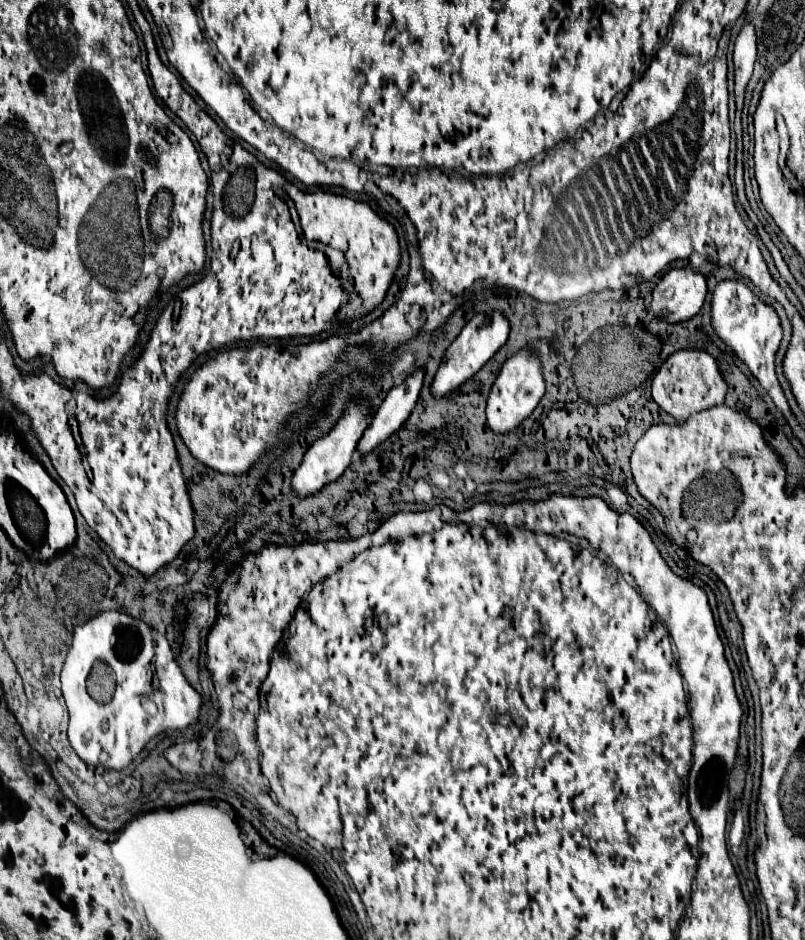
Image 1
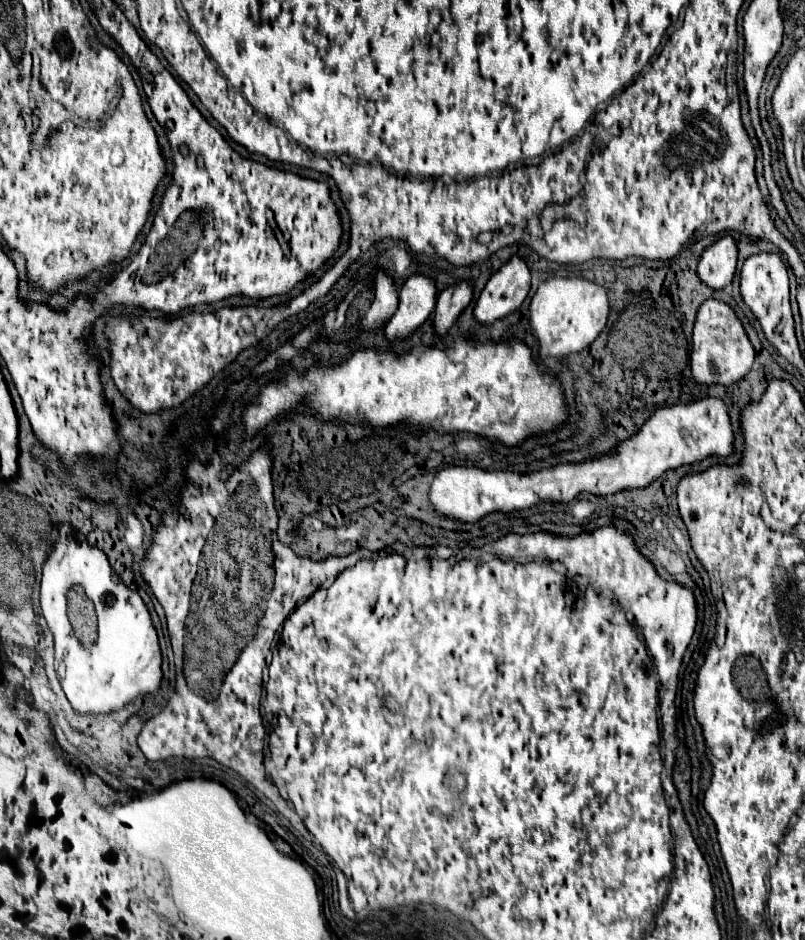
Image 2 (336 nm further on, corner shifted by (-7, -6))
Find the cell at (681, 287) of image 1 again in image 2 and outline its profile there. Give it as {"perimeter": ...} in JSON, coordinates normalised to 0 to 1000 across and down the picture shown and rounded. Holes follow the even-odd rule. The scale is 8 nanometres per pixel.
{"perimeter":[[[899,251],[875,266],[867,279],[867,294],[875,302],[892,309],[909,300],[914,289],[917,262],[909,251]]]}

